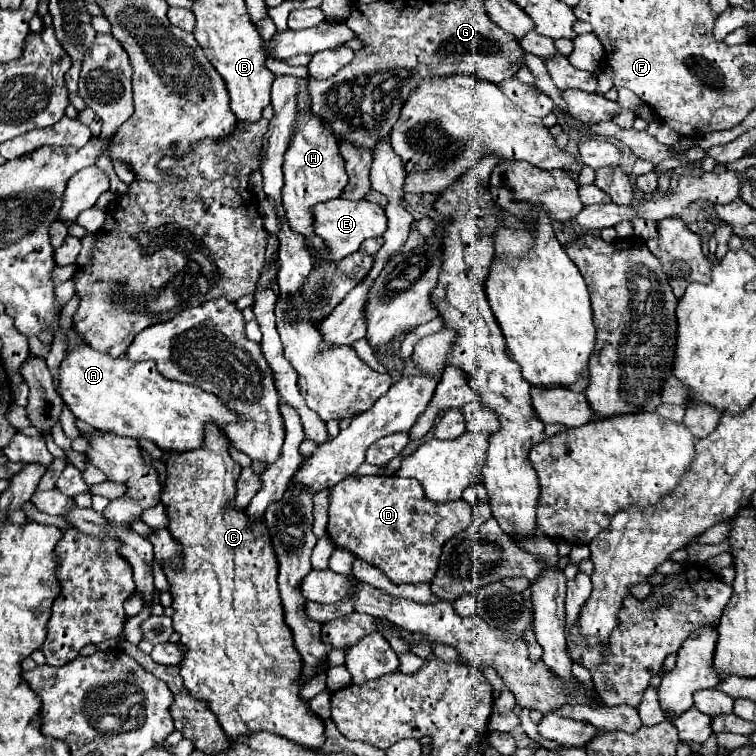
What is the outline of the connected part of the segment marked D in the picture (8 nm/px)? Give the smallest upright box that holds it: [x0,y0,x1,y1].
[328,476,472,584]

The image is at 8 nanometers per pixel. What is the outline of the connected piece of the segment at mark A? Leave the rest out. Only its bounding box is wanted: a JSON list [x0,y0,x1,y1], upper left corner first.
[60,346,236,454]

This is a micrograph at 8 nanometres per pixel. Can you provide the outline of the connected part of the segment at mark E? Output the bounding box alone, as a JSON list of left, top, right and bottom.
[312,198,388,260]

